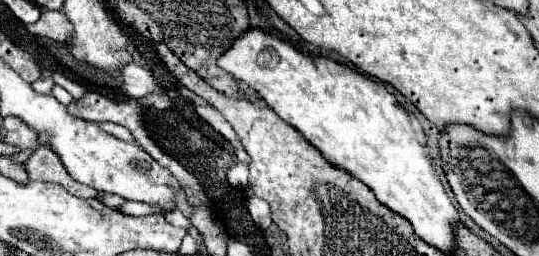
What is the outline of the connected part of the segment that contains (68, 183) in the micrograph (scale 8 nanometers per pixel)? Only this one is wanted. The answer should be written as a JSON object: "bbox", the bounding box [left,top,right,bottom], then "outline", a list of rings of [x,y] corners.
{"bbox":[26,145,96,199],"outline":[[[40,145],[34,155],[26,161],[26,171],[30,175],[30,179],[38,179],[38,181],[52,181],[52,183],[60,183],[64,185],[72,195],[88,199],[88,197],[96,197],[96,189],[86,187],[78,181],[74,181],[70,177],[70,173],[66,173],[66,167],[62,165],[60,157],[48,147],[48,145]]]}

